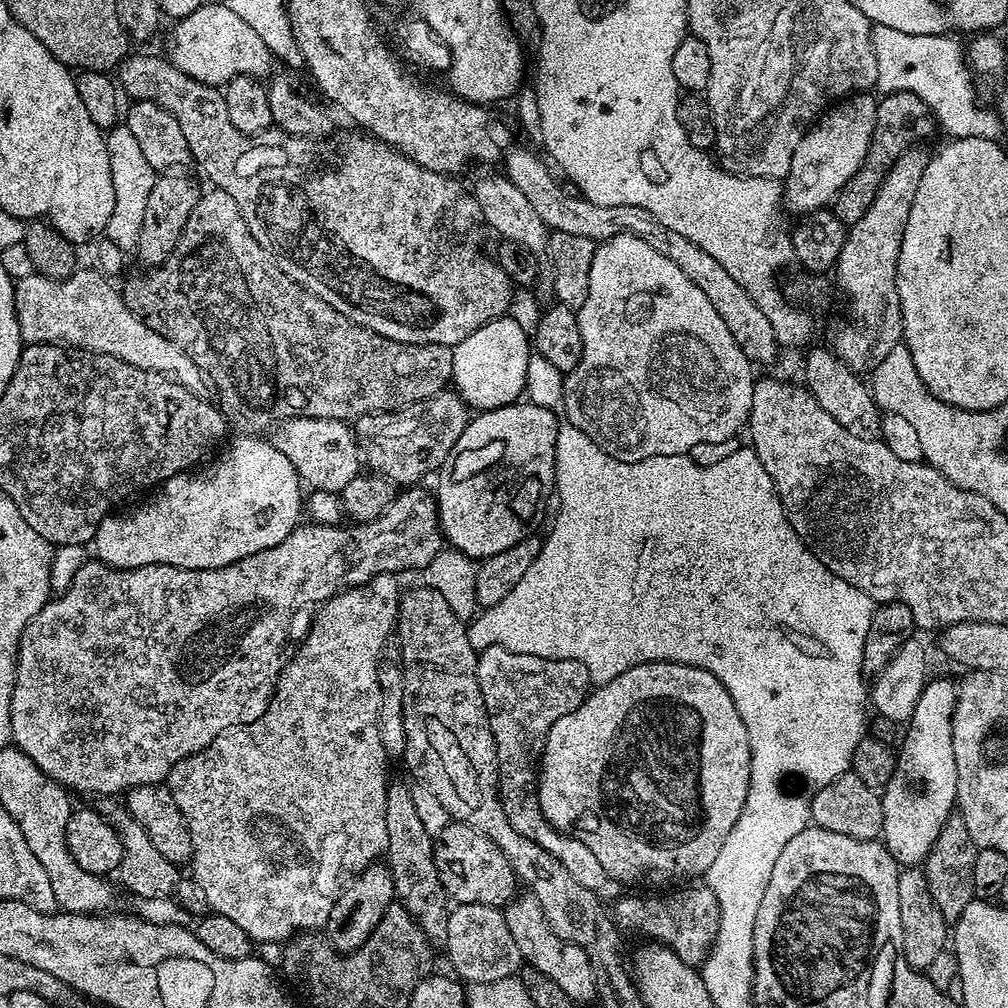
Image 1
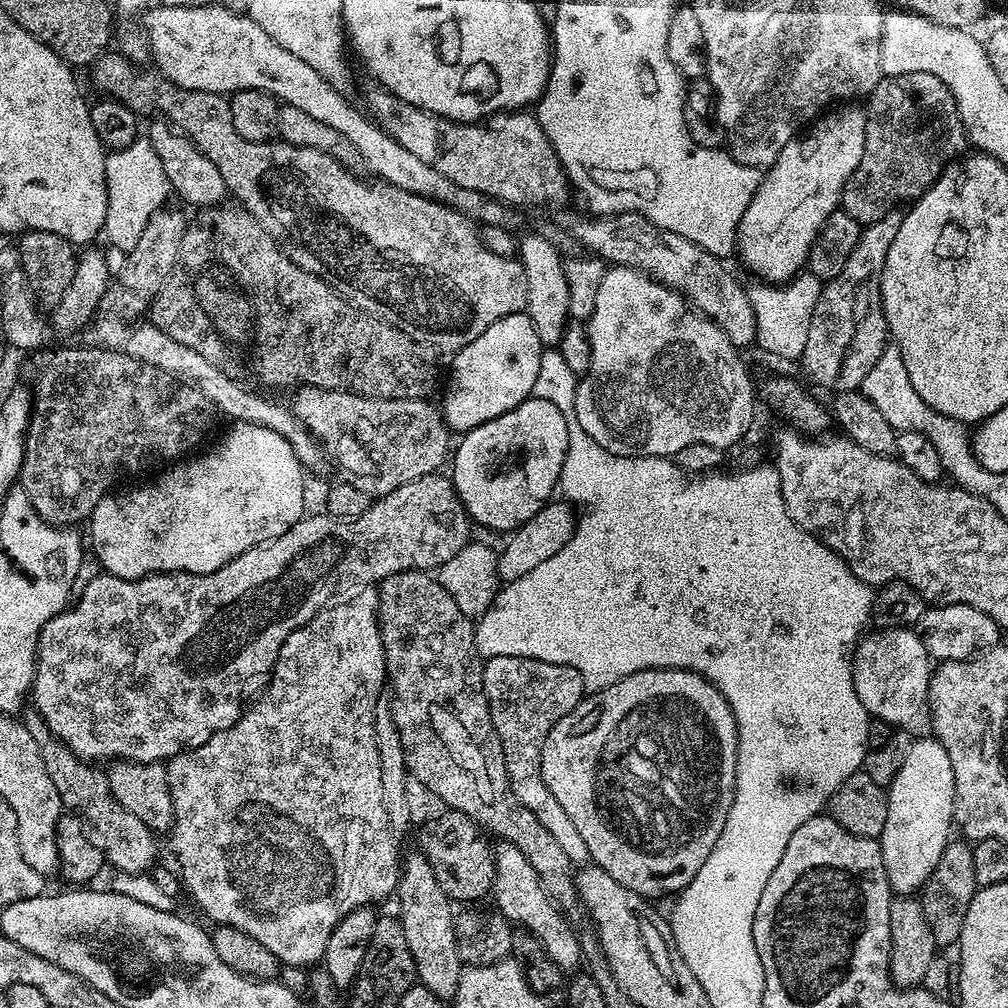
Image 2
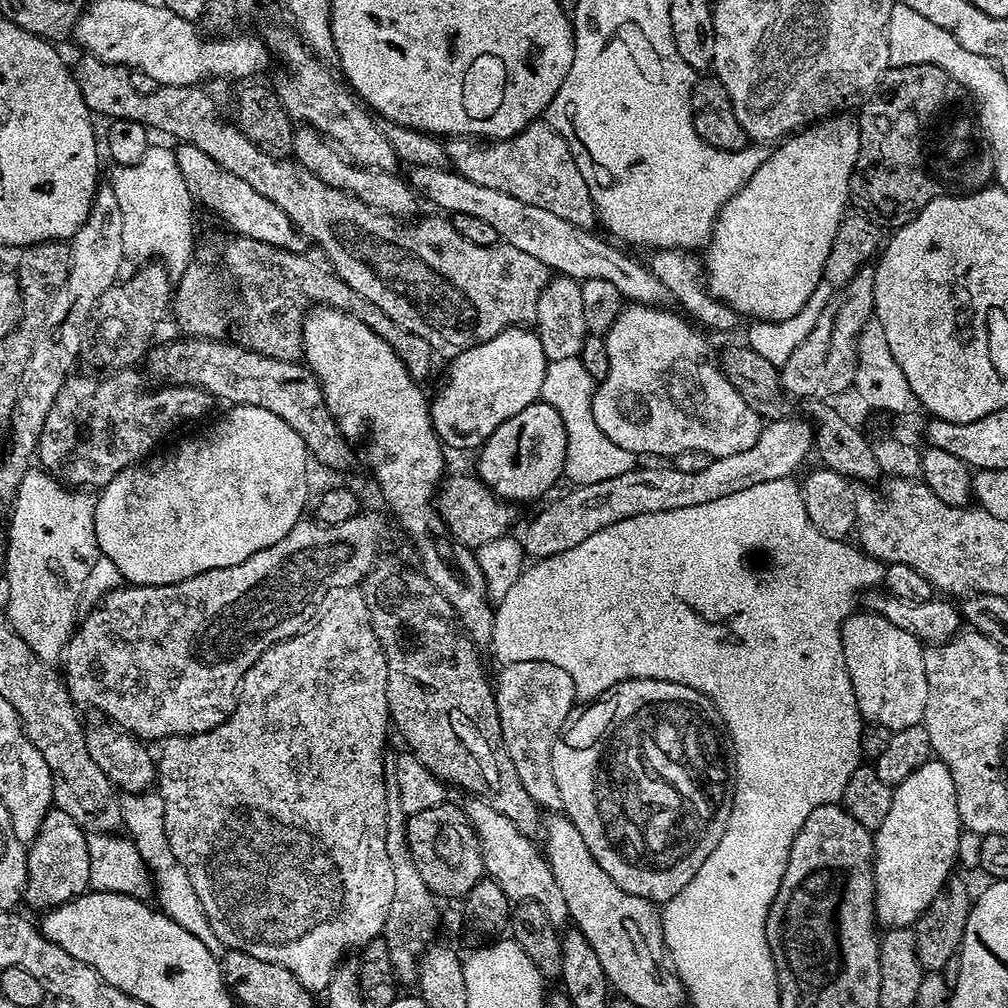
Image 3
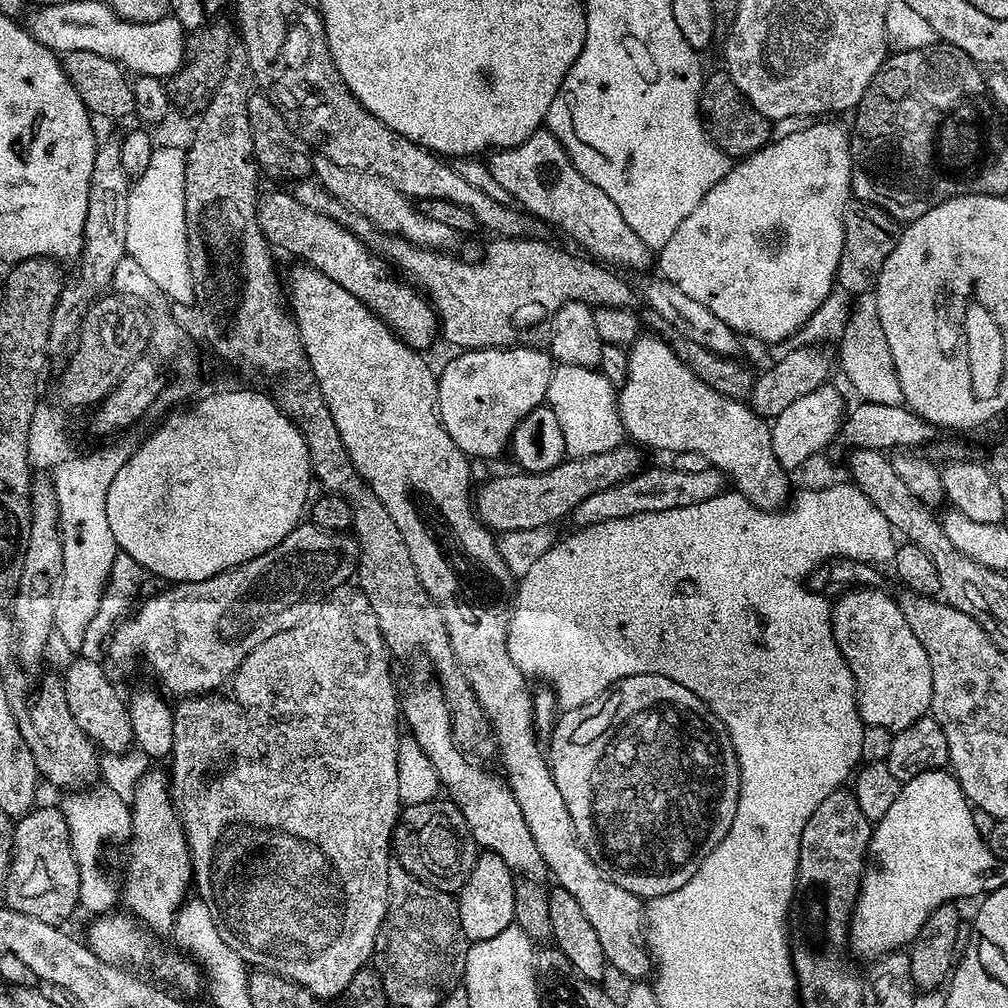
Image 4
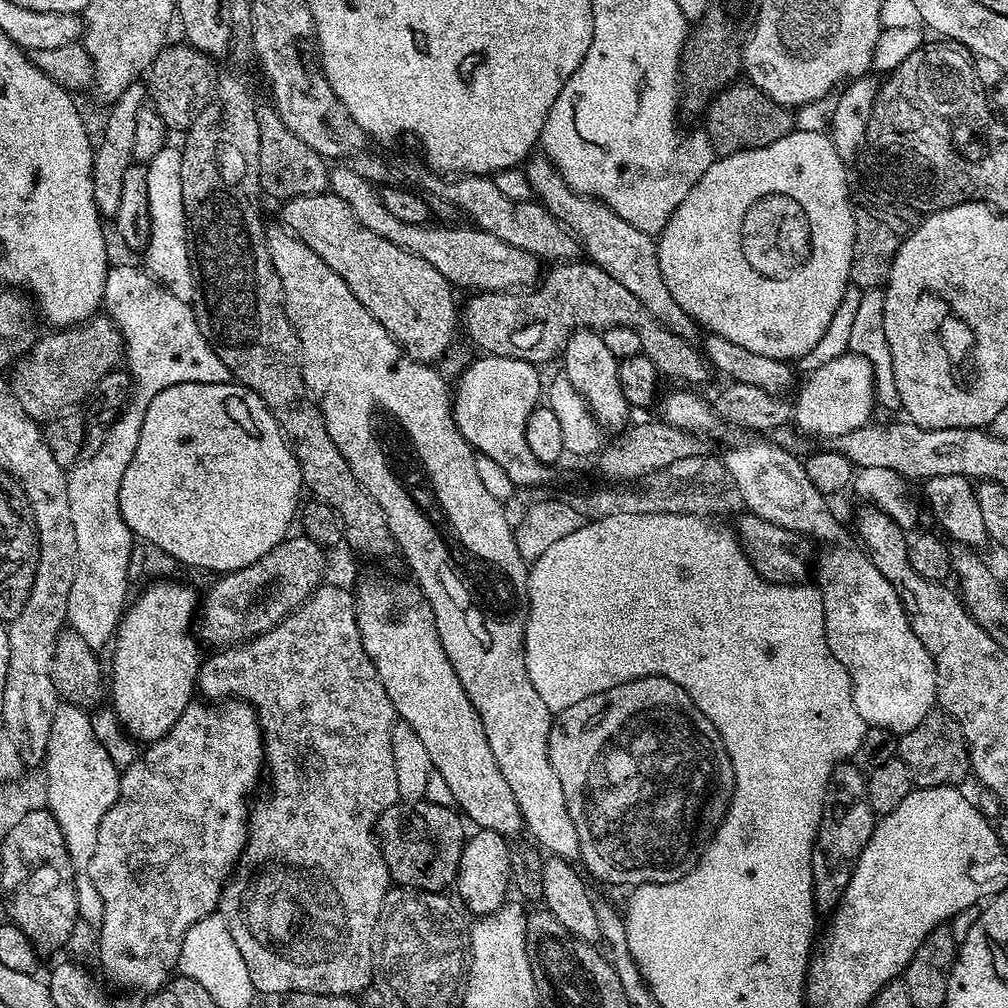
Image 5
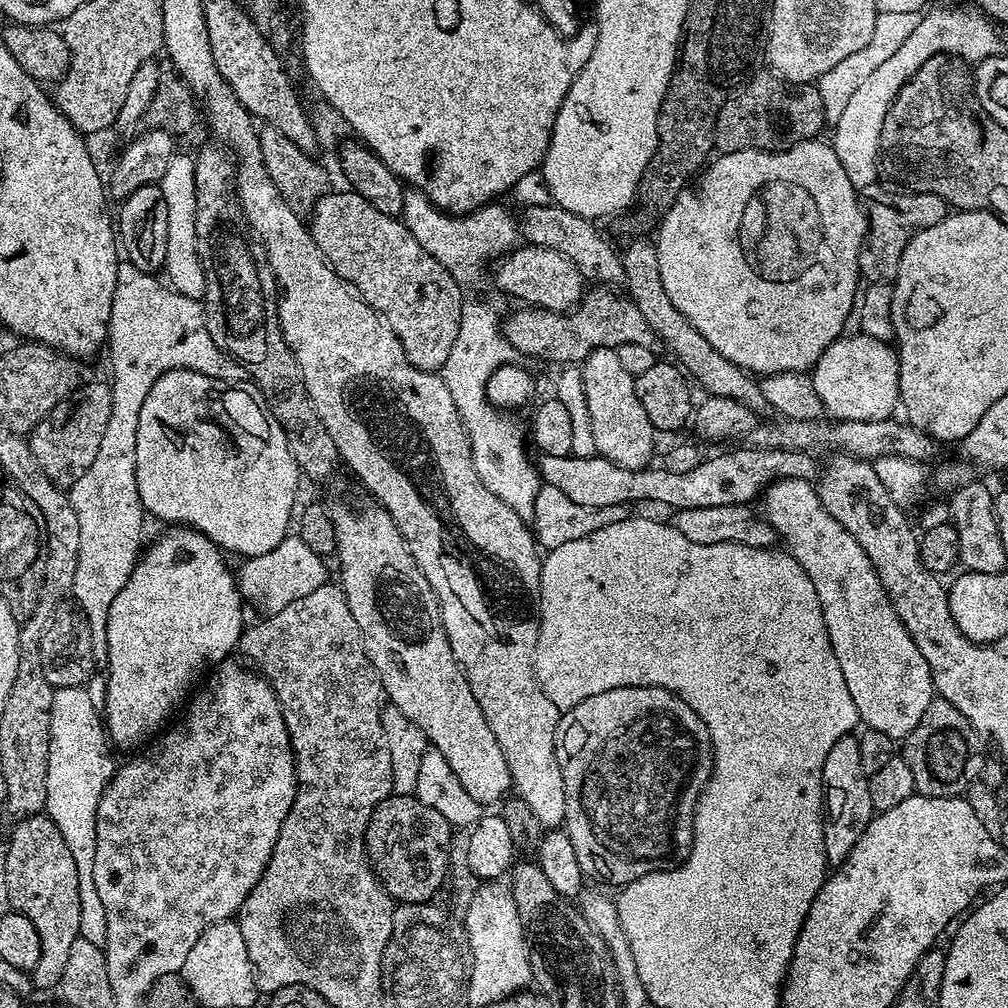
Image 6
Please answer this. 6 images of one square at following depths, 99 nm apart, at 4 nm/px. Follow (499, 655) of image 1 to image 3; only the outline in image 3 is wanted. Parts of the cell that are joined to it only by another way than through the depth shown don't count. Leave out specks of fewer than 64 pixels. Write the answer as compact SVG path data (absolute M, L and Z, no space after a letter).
M514 662L499 670L496 680L494 676L496 709L510 762L514 762L526 794L530 794L537 806L544 810L559 809L560 791L558 782L554 782L552 751L566 718L578 704L574 678L570 678L562 666L550 662Z

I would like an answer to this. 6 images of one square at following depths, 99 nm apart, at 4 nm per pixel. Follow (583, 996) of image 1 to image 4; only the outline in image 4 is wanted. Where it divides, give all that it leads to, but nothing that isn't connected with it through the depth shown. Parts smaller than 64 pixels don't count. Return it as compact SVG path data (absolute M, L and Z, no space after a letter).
M435 683L432 684L424 684L421 688L406 693L405 696L403 693L402 720L406 728L408 724L407 731L412 739L418 742L418 746L422 746L422 750L426 753L426 758L430 758L434 770L438 770L438 778L447 799L456 804L462 818L466 818L466 826L475 838L477 845L485 852L498 854L498 857L506 862L506 866L512 868L512 871L521 877L543 877L546 869L542 862L542 854L538 854L538 846L534 846L534 838L530 838L530 826L526 826L526 818L522 818L522 806L518 806L511 788L499 775L496 777L494 773L487 772L482 765L475 764L475 762L480 762L473 759L456 743L456 739L452 737L452 712L448 709L448 702L444 698L443 691Z

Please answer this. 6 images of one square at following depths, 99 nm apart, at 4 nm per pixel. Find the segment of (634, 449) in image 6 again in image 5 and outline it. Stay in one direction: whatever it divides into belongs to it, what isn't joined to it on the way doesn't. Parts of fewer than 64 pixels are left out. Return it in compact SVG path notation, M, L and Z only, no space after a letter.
M580 328L573 332L564 347L563 360L562 374L568 379L570 386L574 386L582 394L582 398L588 404L588 409L591 410L593 418L600 424L601 429L623 429L629 423L630 405L626 394L622 394L622 382L618 382L620 361L614 354L610 354L610 349L604 343L601 333L591 328Z

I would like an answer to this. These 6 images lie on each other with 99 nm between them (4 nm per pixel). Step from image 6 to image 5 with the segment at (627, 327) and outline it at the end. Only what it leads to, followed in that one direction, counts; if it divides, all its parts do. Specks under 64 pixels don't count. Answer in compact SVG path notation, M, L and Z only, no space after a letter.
M577 258L567 262L556 262L552 268L543 273L538 286L523 294L516 292L476 292L468 300L468 305L462 308L462 328L468 331L468 336L481 348L480 352L490 356L505 356L506 359L522 359L530 364L543 366L547 360L552 360L563 353L566 342L572 337L572 333L580 328L593 330L605 330L612 327L629 327L641 335L641 353L654 362L654 366L665 377L672 380L681 380L681 385L696 386L692 384L704 384L708 380L710 365L705 353L696 344L684 337L674 334L674 331L654 318L646 306L626 290L615 278L610 278L606 270L602 270L597 264L585 262Z

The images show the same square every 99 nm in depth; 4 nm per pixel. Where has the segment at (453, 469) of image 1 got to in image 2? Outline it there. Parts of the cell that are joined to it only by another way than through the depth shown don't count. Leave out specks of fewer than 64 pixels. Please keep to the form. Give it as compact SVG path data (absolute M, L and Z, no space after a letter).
M532 396L508 413L463 433L459 440L460 445L457 448L455 445L450 456L450 479L456 498L468 511L468 519L473 525L480 527L481 524L492 532L511 534L530 522L530 518L534 518L534 514L553 499L552 491L557 491L569 446L566 418L554 402Z

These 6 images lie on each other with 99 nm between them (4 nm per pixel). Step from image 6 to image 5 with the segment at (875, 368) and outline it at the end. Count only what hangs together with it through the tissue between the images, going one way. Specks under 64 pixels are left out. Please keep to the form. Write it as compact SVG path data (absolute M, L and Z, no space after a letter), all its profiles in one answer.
M847 351L834 358L834 362L811 369L807 375L794 399L794 427L797 433L835 438L850 434L850 430L858 430L873 419L872 408L877 407L874 374L872 364L865 356L855 356Z

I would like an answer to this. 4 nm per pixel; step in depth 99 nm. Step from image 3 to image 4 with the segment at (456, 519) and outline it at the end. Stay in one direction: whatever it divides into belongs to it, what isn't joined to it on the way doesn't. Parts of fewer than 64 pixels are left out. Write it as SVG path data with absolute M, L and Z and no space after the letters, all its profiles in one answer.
M625 442L609 452L595 452L593 456L577 456L565 458L558 466L554 466L545 472L517 471L517 476L496 476L483 481L475 489L474 507L480 522L493 533L503 534L510 530L532 530L534 528L546 528L555 525L555 520L563 516L571 517L579 504L590 494L598 494L610 486L620 484L623 480L629 480L634 473L645 467L646 461L640 457L641 449L635 443Z

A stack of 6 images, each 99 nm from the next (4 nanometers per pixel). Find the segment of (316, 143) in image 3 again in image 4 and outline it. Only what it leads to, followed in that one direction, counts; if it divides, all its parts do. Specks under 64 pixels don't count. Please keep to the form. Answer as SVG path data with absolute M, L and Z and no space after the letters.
M317 155L313 159L312 172L316 183L321 184L338 203L344 205L349 213L366 218L378 231L386 233L387 236L397 236L414 246L430 248L434 252L448 252L452 250L458 240L458 233L450 230L450 226L445 226L434 218L426 218L426 214L422 214L419 207L409 197L394 190L394 186L390 186L390 182L386 182L386 178L378 178L369 172L355 172L346 166L338 166L338 162L330 162L330 158L322 155Z

